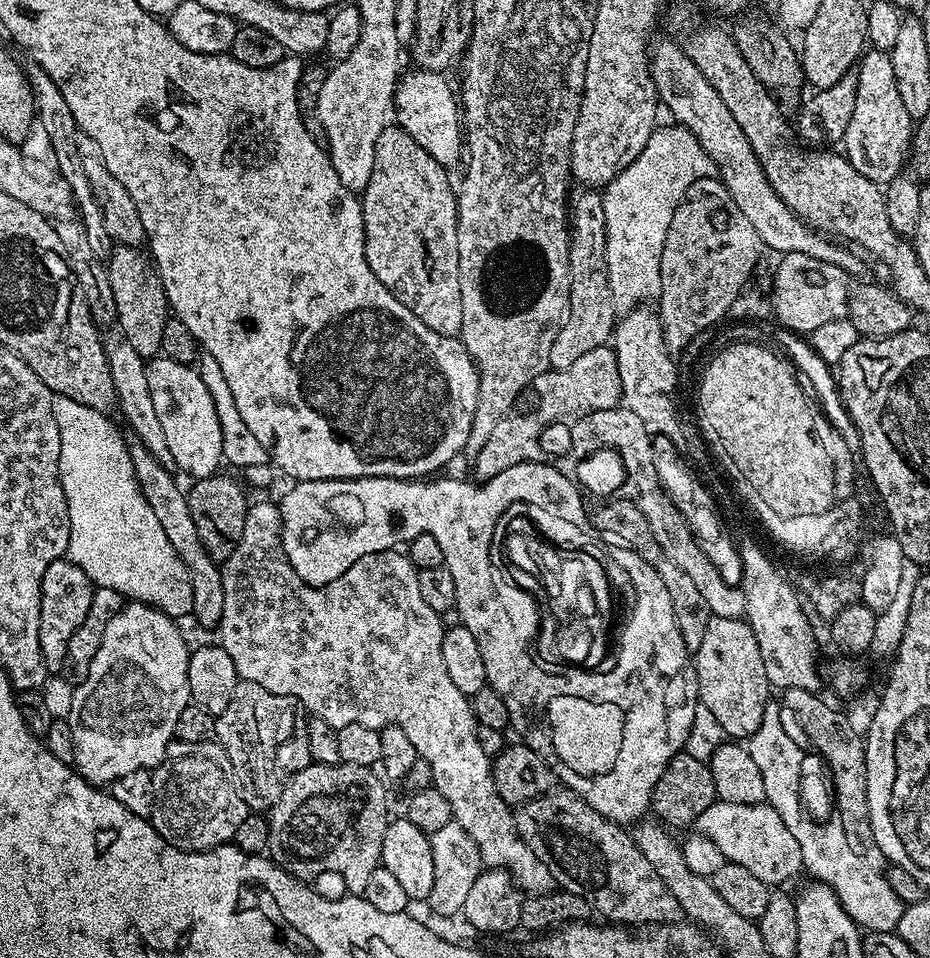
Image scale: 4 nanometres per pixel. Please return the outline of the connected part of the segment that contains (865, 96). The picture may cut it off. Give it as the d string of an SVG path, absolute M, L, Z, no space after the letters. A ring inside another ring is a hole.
M868 50L861 55L858 67L857 90L853 113L842 135L843 155L854 170L875 185L887 186L895 176L901 175L904 155L909 155L913 139L914 116L908 113L908 104L900 93L901 81L896 79L891 55L884 50Z

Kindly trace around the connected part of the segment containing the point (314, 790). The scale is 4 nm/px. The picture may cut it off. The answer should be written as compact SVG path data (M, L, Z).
M308 762L301 772L294 772L285 779L280 789L280 797L270 808L270 842L267 855L278 867L285 868L290 875L300 880L312 882L315 881L315 876L333 872L340 876L349 893L362 894L370 874L374 874L374 870L381 867L382 838L386 838L390 823L388 792L384 789L383 782L375 776L372 768L353 764Z

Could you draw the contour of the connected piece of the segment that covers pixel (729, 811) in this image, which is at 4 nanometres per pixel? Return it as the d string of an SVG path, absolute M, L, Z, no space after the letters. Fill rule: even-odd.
M717 799L700 815L698 826L705 835L711 837L718 850L722 850L727 863L746 866L754 878L762 878L766 885L783 885L780 884L783 880L802 872L802 850L798 842L794 842L794 834L786 830L786 822L778 818L778 810L771 808L767 802L735 804Z

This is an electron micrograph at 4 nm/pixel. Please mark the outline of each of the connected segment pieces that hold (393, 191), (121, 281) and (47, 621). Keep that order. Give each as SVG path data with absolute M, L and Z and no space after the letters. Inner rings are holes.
M385 126L382 130L382 134L378 134L378 142L374 146L374 170L370 174L370 182L367 186L364 187L362 193L362 207L364 209L364 245L366 246L366 262L370 262L370 270L374 274L374 278L378 278L378 282L382 282L382 286L386 286L386 290L390 290L390 294L394 294L394 298L398 298L398 302L403 302L404 300L408 300L408 302L412 302L412 300L418 300L418 274L422 272L422 278L426 278L424 276L424 272L428 272L430 274L430 268L434 270L434 268L438 268L440 272L434 272L436 276L444 276L444 270L448 272L446 276L452 276L452 274L458 274L458 260L459 260L459 250L462 247L462 241L456 237L456 214L458 215L458 196L454 191L454 184L451 184L448 181L448 176L446 173L445 165L439 164L437 160L430 154L426 154L426 150L422 150L422 146L418 146L418 142L414 142L414 138L410 138L410 134L406 134L406 130L402 130L399 126Z
M120 242L111 249L106 260L110 290L116 307L115 323L120 324L119 335L143 358L155 358L160 355L162 330L170 319L168 299L164 293L164 284L149 257L144 256L132 244Z
M61 558L46 566L46 574L42 574L40 587L40 621L38 622L38 642L42 646L45 668L55 670L65 667L70 638L74 638L78 626L82 626L91 608L93 591L92 579L73 560Z

